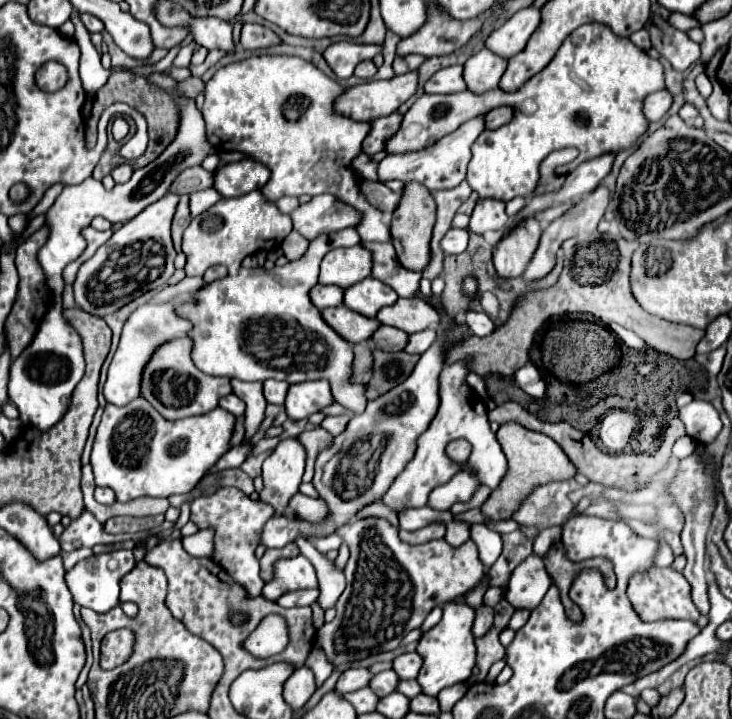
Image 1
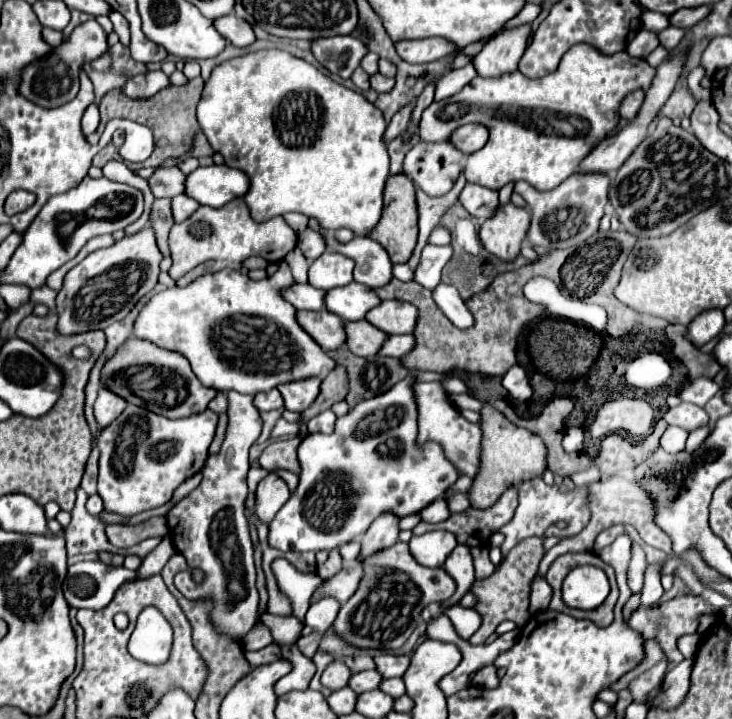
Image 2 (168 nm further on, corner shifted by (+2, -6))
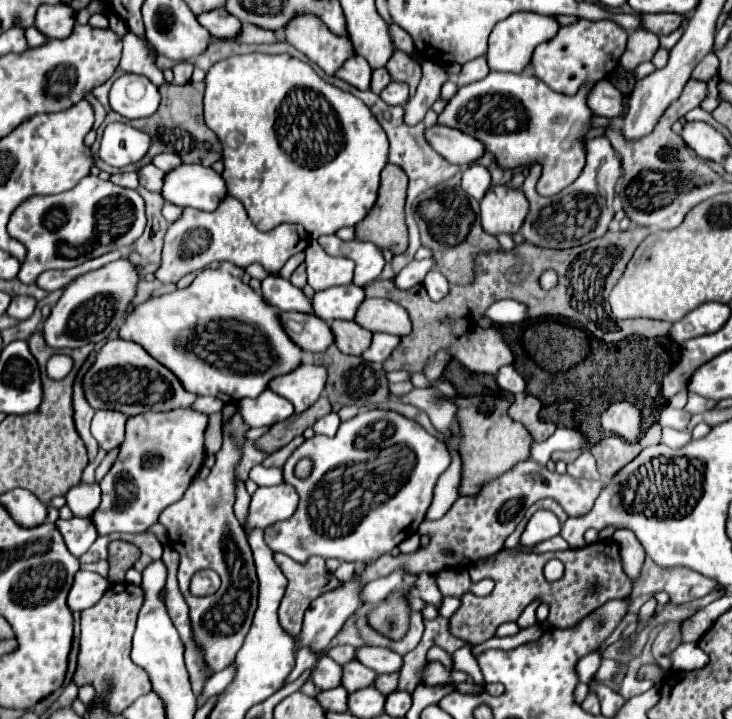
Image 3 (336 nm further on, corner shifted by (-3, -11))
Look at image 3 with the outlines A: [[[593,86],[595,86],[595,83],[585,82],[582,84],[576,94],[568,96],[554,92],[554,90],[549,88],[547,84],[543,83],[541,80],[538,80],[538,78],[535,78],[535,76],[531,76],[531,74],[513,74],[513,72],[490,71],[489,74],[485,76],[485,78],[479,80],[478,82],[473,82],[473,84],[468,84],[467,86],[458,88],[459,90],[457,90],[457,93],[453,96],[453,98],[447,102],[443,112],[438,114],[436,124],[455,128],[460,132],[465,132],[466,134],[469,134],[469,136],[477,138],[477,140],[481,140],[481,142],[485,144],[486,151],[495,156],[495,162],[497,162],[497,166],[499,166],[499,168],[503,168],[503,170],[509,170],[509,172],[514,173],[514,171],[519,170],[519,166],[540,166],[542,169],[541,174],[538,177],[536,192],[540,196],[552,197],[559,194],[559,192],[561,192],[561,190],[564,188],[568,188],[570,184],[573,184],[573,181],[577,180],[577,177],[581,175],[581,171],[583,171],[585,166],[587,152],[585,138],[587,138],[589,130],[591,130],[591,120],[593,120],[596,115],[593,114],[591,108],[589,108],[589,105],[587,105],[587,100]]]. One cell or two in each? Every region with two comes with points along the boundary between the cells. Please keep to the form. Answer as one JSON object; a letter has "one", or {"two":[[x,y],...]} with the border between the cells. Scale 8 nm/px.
{"A":"one"}

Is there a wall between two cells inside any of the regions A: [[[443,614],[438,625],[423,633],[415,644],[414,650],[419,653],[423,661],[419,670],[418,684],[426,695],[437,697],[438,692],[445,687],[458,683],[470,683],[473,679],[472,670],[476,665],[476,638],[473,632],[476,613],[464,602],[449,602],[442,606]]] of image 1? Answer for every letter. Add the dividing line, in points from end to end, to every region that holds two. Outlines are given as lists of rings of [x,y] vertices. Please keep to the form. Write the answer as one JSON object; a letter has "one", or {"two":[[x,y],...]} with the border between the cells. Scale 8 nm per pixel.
{"A":"one"}

